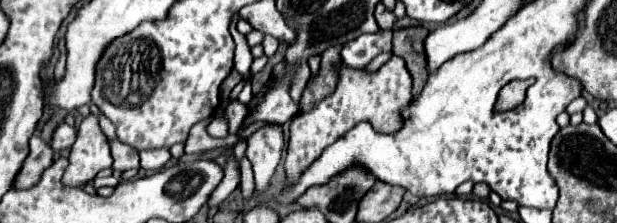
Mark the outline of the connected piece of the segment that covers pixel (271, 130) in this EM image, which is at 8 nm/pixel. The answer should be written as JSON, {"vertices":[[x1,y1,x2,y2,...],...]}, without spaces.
{"vertices":[[264,124,248,138,246,156,252,162,258,192,264,192,268,188,274,168,280,162,282,146,284,146,284,132,282,126,278,124]]}

